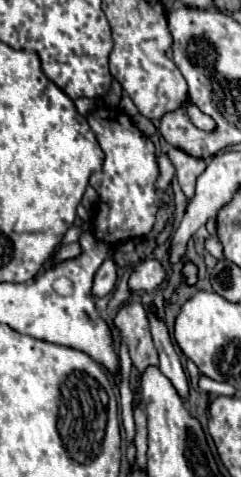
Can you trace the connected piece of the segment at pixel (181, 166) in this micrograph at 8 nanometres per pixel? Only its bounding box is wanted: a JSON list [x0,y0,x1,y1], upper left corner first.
[168,147,206,199]

